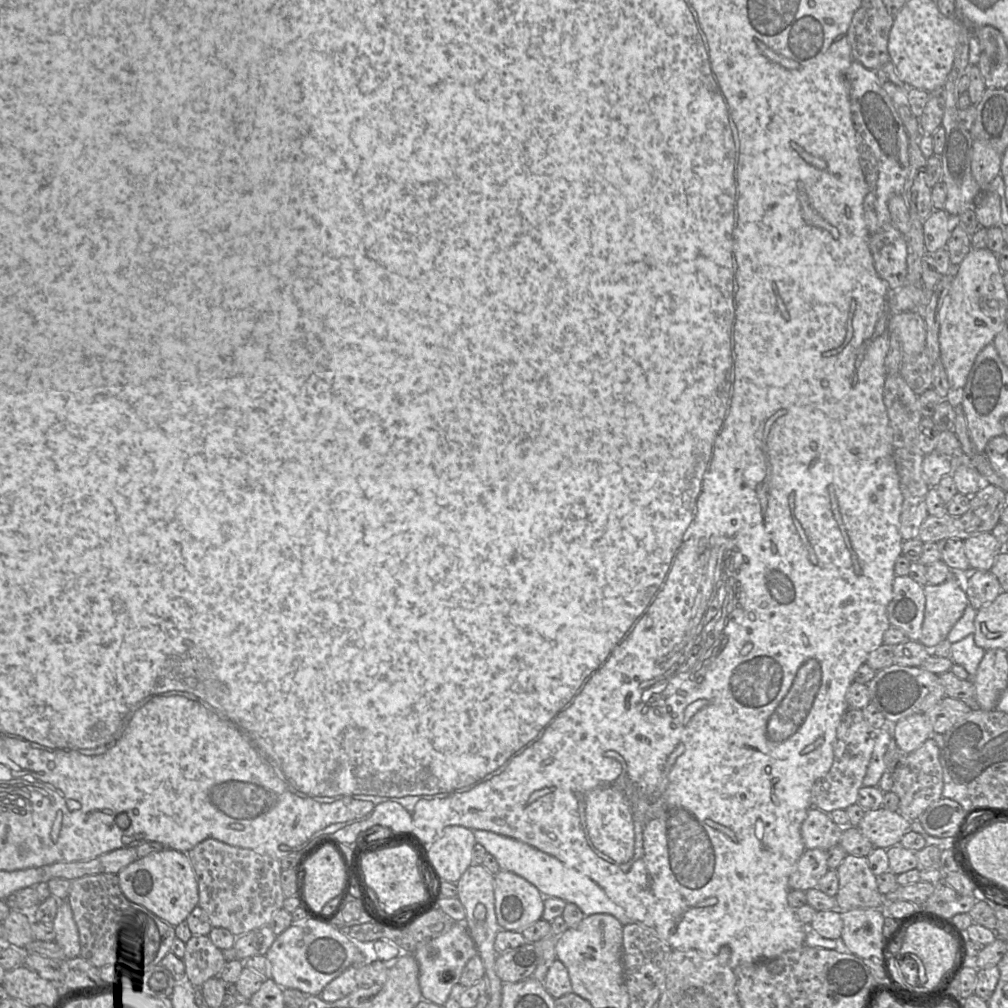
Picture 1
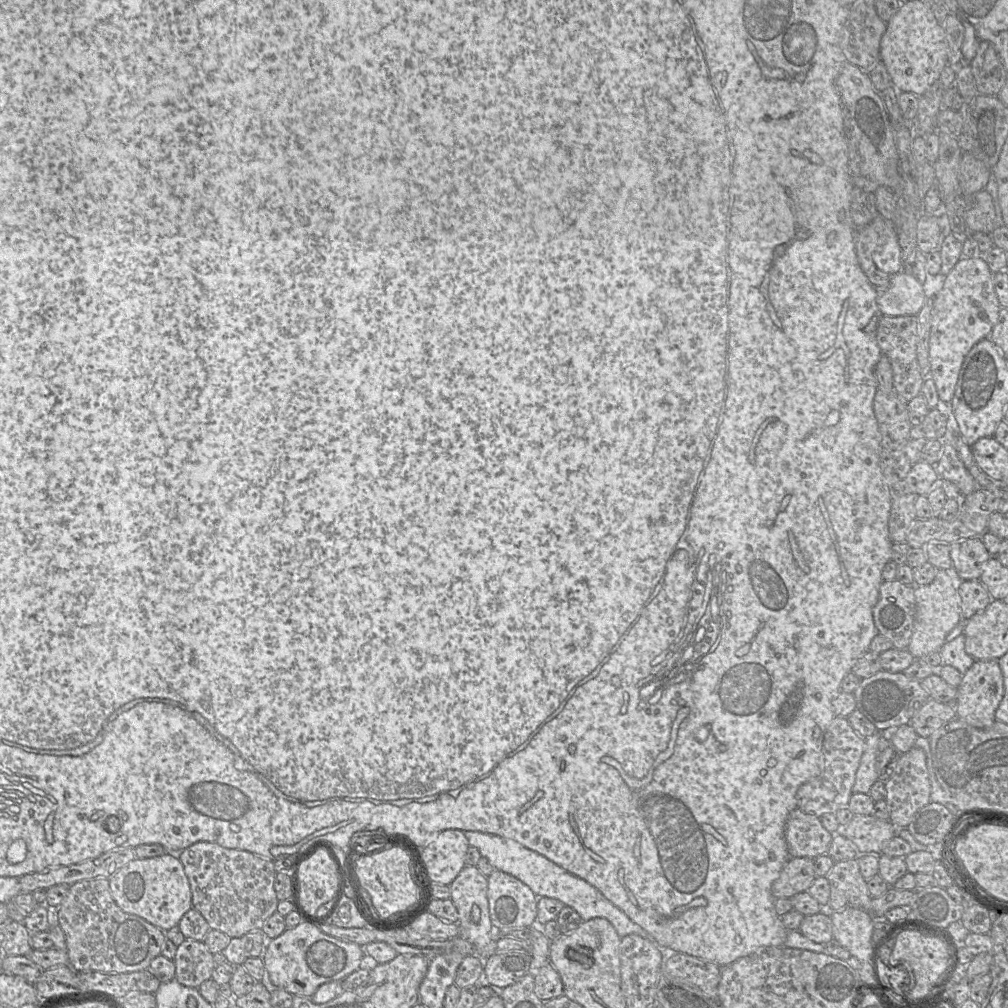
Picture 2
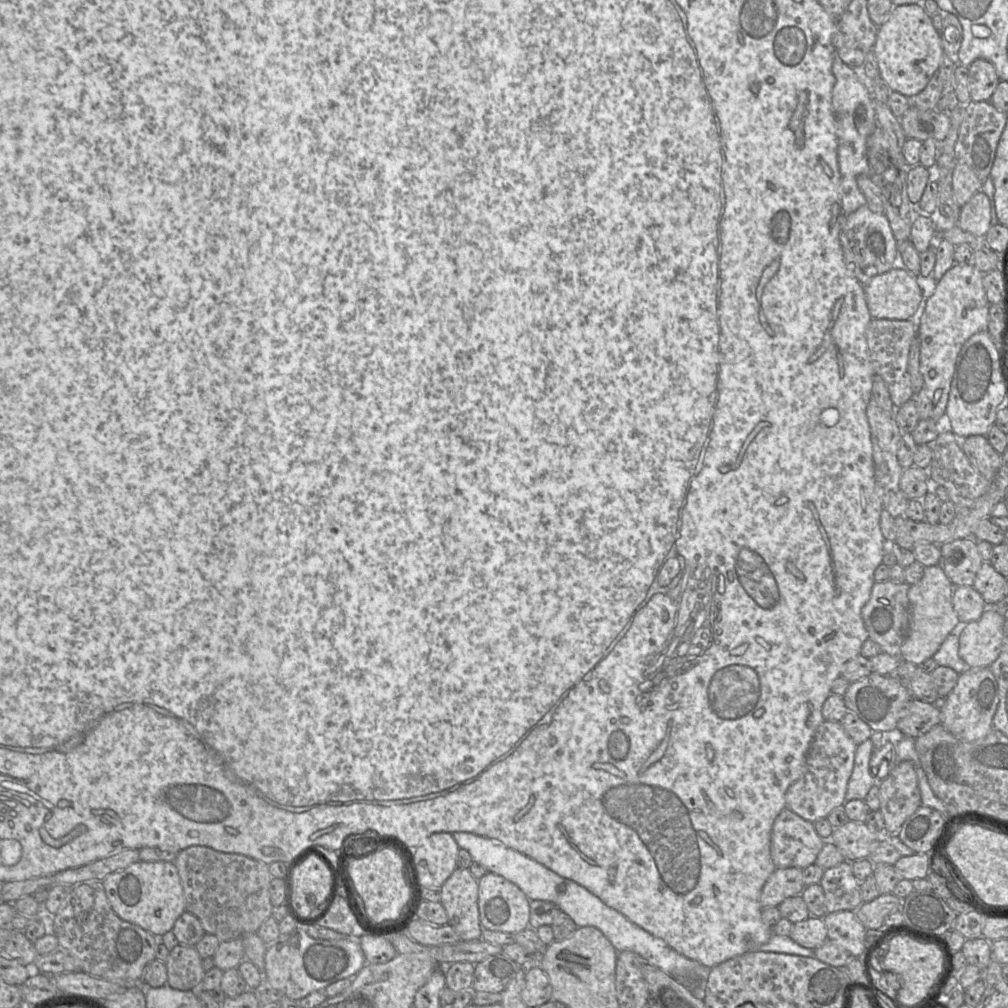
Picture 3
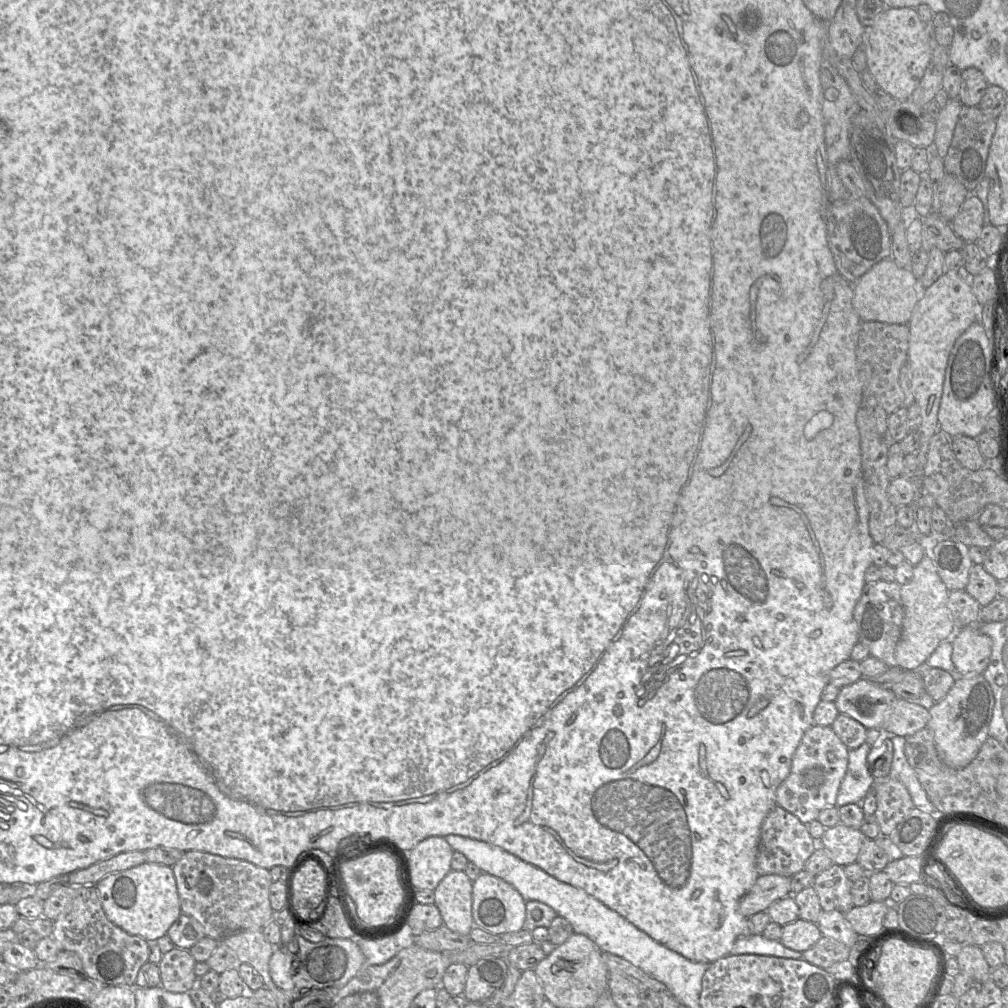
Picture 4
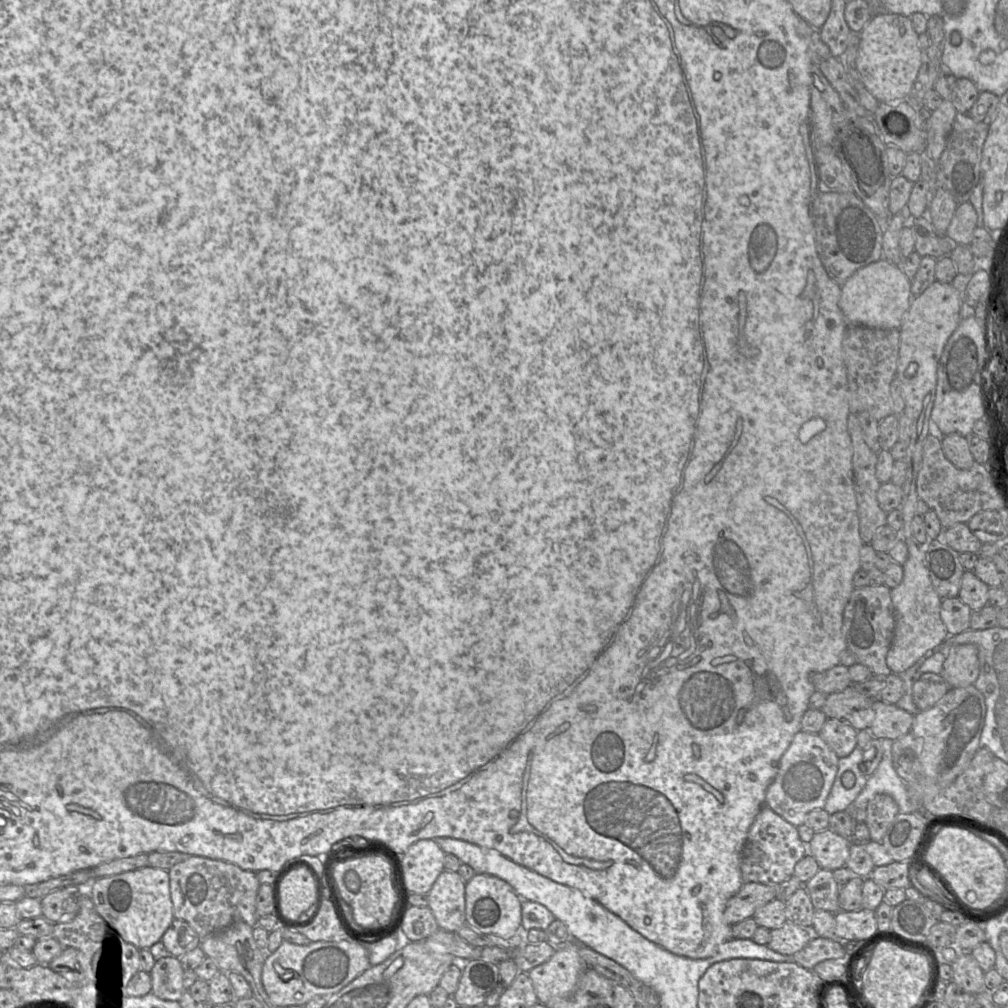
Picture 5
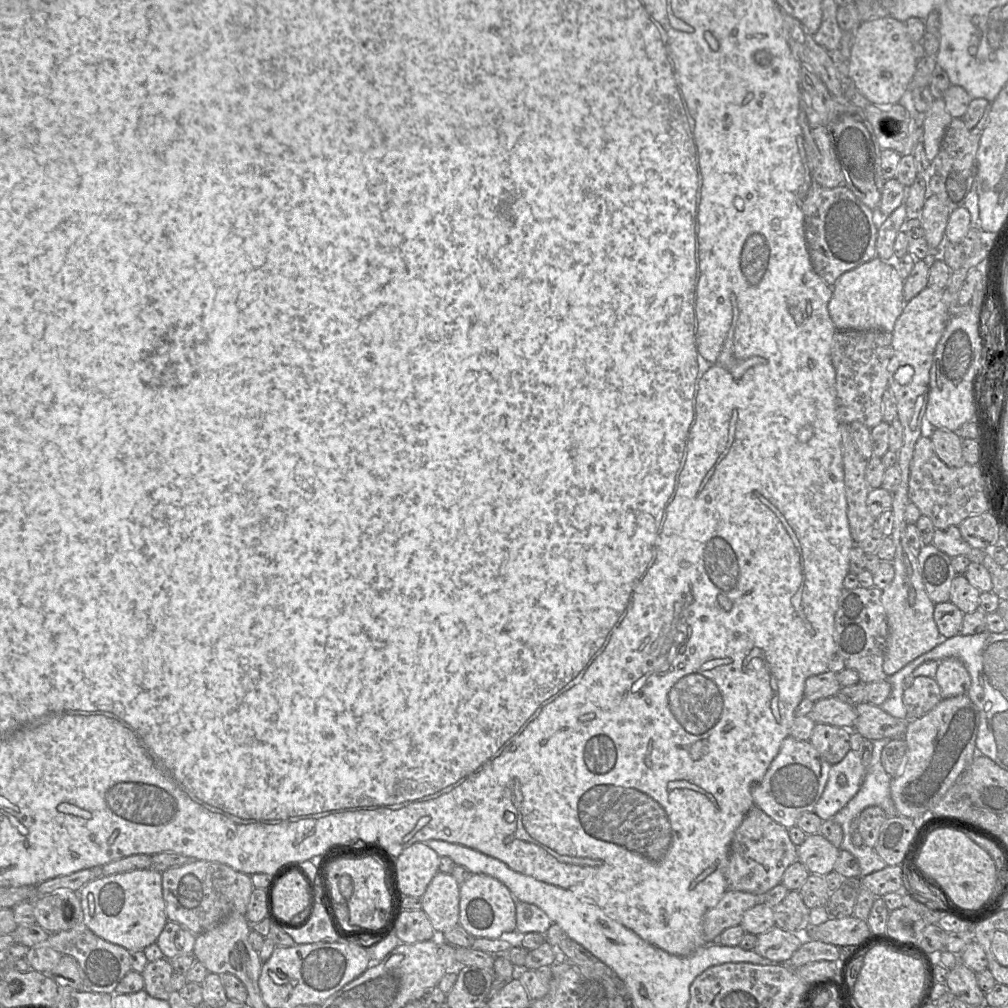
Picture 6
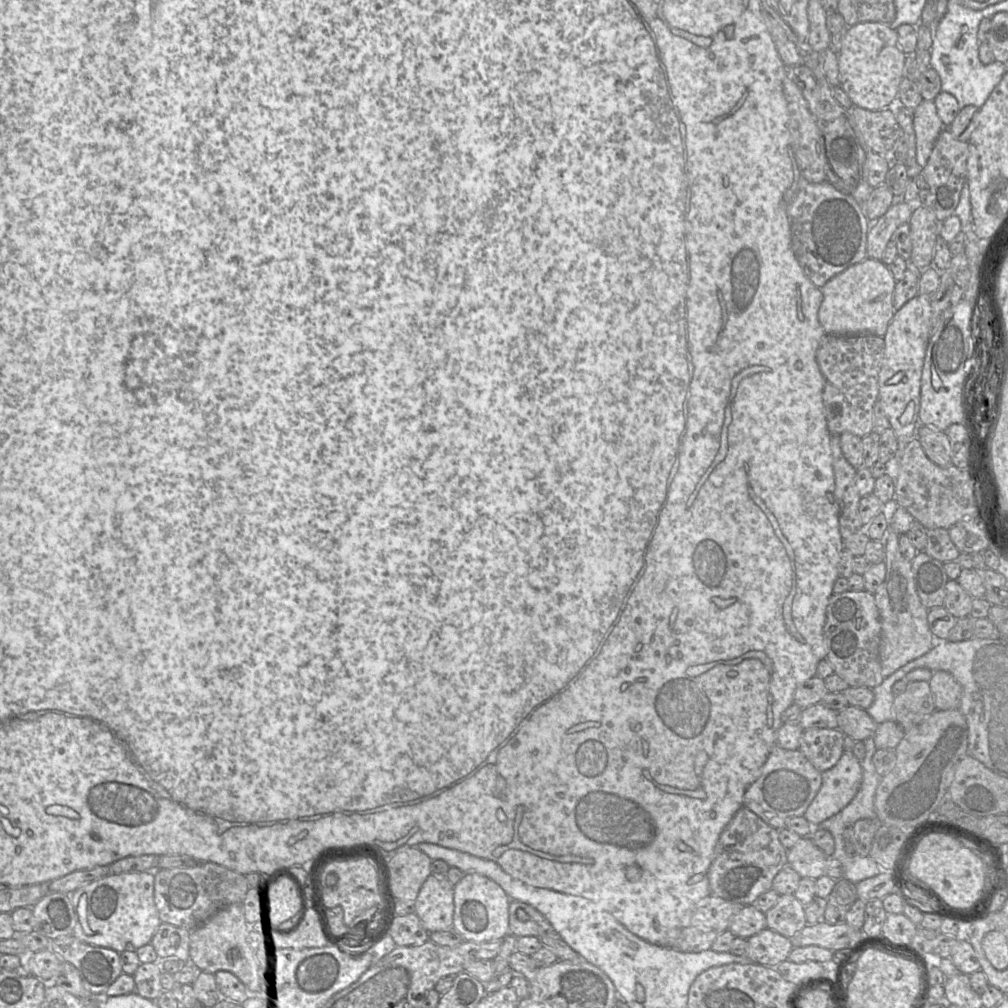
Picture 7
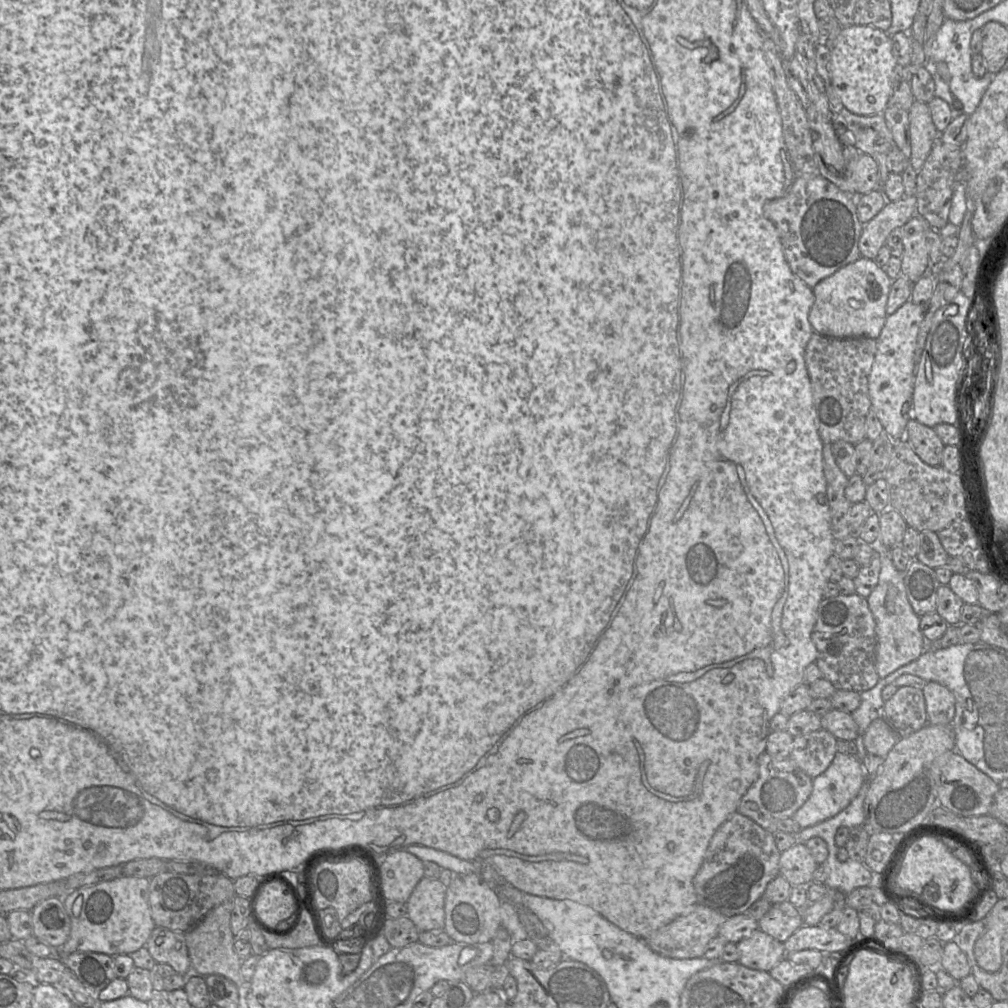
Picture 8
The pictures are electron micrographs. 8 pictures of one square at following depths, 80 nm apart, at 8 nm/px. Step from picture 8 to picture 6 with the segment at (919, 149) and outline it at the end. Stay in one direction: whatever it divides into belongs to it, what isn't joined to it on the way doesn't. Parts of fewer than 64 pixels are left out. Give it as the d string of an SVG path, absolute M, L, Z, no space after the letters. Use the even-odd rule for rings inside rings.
M935 99L931 108L924 113L922 143L927 159L931 162L939 152L945 131L952 121L943 99Z

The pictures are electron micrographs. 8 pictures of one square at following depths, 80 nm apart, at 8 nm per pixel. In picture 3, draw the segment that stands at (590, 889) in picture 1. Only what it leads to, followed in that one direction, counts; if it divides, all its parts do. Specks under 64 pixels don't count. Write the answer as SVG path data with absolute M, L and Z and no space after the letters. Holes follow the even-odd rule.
M458 831L451 834L459 847L470 853L474 862L484 866L488 872L500 875L518 886L530 901L543 900L554 903L561 911L572 918L577 927L593 926L599 929L617 952L632 951L639 954L647 964L659 968L670 977L688 986L696 997L704 1000L707 978L711 968L679 954L663 940L653 936L620 912L607 906L585 887L558 875L503 842L473 832Z

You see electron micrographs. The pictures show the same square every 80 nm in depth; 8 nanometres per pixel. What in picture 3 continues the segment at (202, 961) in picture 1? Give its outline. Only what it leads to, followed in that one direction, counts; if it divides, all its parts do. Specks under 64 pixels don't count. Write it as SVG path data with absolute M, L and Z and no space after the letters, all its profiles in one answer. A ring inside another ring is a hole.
M178 944L165 961L167 985L177 990L197 990L206 973L202 960L194 946Z

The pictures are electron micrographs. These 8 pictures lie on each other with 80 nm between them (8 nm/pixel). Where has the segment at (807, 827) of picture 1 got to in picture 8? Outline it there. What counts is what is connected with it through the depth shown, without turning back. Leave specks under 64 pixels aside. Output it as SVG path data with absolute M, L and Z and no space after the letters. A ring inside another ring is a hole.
M739 813L732 814L712 836L704 860L696 873L693 884L698 903L726 917L744 913L760 899L767 884L779 875L781 852L777 849L774 834Z

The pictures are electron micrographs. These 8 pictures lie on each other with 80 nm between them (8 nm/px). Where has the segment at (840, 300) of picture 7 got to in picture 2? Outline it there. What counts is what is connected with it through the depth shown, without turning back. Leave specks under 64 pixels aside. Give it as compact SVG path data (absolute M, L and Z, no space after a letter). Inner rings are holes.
M900 271L884 290L878 290L882 316L917 316L926 302L922 284L911 274Z

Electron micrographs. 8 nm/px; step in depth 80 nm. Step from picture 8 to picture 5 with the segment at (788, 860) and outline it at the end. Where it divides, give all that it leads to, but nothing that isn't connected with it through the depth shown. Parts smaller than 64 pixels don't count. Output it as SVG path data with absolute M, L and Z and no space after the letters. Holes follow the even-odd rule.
M827 828L816 832L806 845L808 854L815 858L821 869L834 871L845 867L851 844L851 839L846 839Z

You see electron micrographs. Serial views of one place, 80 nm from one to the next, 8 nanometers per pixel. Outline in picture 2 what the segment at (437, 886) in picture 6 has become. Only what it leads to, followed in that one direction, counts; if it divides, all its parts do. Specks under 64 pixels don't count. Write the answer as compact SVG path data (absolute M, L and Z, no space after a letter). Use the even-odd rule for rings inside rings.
M465 866L449 886L451 891L450 899L454 903L459 915L460 935L465 937L474 946L475 954L482 959L487 959L496 953L495 930L500 930L492 925L490 919L487 877L476 866Z

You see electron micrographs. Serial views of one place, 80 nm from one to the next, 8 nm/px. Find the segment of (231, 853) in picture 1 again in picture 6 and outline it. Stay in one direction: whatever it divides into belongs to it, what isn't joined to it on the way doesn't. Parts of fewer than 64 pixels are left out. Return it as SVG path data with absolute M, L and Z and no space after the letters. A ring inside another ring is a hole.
M192 860L162 872L162 893L168 921L184 926L195 935L211 929L233 913L245 915L253 890L250 875L218 862Z

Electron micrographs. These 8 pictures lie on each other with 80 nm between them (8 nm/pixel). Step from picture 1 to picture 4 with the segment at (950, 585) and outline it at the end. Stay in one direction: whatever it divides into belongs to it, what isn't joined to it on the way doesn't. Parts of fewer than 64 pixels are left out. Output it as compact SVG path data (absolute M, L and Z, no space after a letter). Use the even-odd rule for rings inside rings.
M925 555L914 566L913 577L909 583L901 586L900 594L904 618L901 638L895 648L895 660L899 668L910 671L925 663L940 643L954 636L955 624L948 607L950 591L929 556Z

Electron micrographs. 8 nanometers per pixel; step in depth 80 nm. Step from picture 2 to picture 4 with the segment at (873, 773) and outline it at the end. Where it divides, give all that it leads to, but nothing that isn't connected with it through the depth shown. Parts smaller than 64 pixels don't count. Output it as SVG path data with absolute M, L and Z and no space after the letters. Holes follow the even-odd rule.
M864 742L858 748L849 751L847 772L836 798L838 808L851 803L861 803L866 794L873 789L875 778L868 770L867 755L871 746Z

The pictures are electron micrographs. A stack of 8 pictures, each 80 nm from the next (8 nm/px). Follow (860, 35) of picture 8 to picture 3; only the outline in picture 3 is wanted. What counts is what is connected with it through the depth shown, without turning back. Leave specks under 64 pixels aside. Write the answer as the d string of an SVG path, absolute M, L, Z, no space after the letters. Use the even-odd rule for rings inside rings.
M918 4L894 6L888 19L878 26L872 49L880 78L891 88L908 98L919 94L938 70L944 51L941 35L934 28L932 17Z

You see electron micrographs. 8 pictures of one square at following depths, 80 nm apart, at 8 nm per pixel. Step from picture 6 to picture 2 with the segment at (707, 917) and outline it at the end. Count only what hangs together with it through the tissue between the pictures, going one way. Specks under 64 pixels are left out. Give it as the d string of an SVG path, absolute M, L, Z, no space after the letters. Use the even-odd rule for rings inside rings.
M790 858L772 884L771 891L776 899L791 898L806 892L815 879L814 859Z

